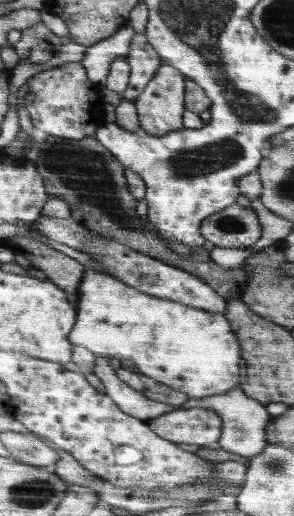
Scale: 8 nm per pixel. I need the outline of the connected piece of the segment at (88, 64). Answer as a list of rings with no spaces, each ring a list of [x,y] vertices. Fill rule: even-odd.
[[[128,25],[116,30],[114,35],[88,47],[85,59],[80,65],[87,71],[91,83],[103,86],[109,74],[111,63],[128,54],[128,48],[135,31]]]

